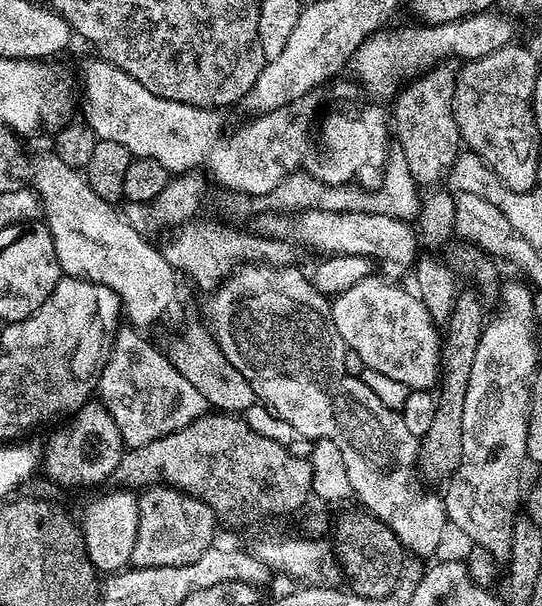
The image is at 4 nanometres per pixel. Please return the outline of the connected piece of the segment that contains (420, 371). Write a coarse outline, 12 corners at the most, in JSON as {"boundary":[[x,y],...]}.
{"boundary":[[375,273],[330,316],[365,370],[440,379],[443,336],[413,290]]}

